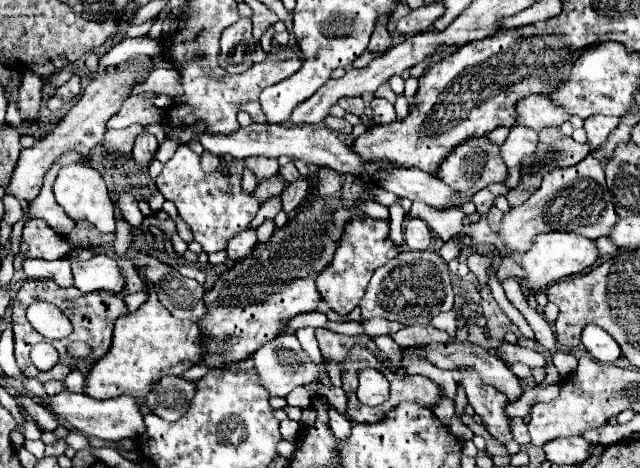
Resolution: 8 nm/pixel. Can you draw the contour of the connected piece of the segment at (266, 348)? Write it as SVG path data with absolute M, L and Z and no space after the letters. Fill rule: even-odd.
M284 333L284 335L278 335L276 339L272 339L270 343L262 345L256 353L254 353L254 361L256 361L256 373L262 381L262 385L268 389L270 395L280 395L280 397L286 397L292 389L300 387L300 385L310 385L314 381L320 381L322 373L328 375L328 361L322 359L324 363L324 369L320 369L314 361L310 361L308 353L300 347L296 335L292 333Z

